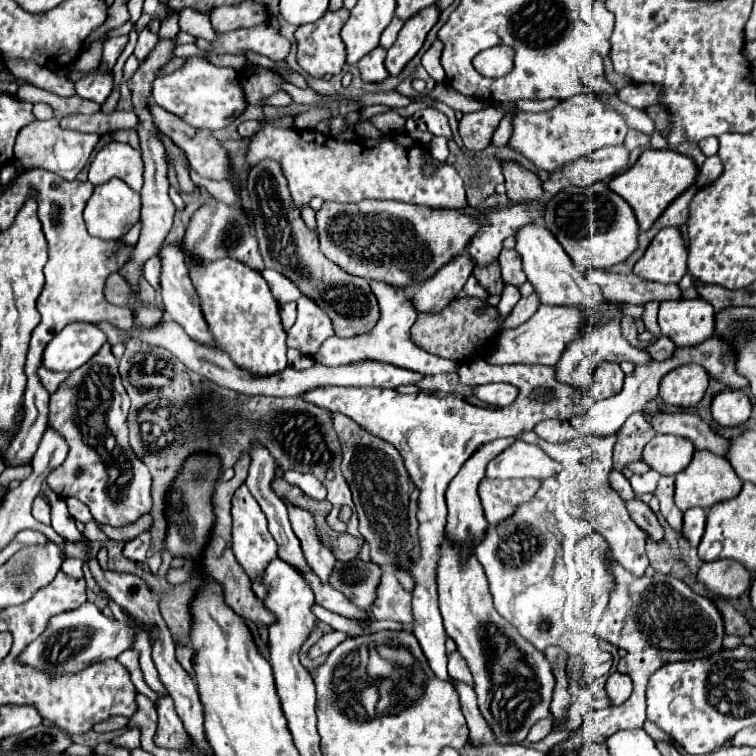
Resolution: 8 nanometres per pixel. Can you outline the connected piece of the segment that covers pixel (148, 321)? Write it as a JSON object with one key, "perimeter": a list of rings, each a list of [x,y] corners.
{"perimeter":[[[135,307],[135,315],[137,315],[137,325],[139,327],[151,327],[151,325],[155,325],[163,317],[163,311],[161,309]]]}

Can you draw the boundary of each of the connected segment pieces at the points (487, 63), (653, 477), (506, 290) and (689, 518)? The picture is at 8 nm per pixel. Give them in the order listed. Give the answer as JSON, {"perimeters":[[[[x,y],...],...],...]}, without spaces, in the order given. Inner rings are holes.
{"perimeters":[[[[499,45],[499,47],[491,47],[481,51],[473,65],[475,69],[485,75],[485,77],[503,77],[513,69],[513,58],[515,51],[511,47]]],[[[647,471],[643,475],[633,475],[631,477],[631,487],[633,487],[635,495],[641,497],[643,493],[655,493],[655,487],[657,487],[659,477],[661,475],[657,475],[655,471]]],[[[505,285],[503,287],[503,293],[501,293],[501,301],[499,301],[499,305],[497,305],[497,309],[503,313],[503,315],[507,315],[507,313],[511,313],[511,309],[515,307],[515,303],[521,299],[521,295],[519,295],[519,287],[513,287],[513,285]]],[[[691,507],[683,513],[683,529],[681,535],[687,539],[691,547],[697,547],[701,541],[705,529],[705,509],[701,507]]]]}

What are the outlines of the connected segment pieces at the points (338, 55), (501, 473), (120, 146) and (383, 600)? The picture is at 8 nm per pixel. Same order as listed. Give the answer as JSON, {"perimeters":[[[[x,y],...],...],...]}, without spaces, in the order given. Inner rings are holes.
{"perimeters":[[[[339,9],[339,11],[327,11],[319,21],[309,23],[309,25],[301,25],[295,31],[295,39],[297,39],[297,61],[299,65],[313,77],[323,77],[323,75],[337,75],[343,69],[345,63],[345,45],[341,41],[341,29],[345,25],[345,21],[349,19],[349,11],[347,9]]],[[[515,441],[503,453],[499,453],[487,465],[489,479],[547,479],[555,477],[561,471],[561,463],[553,461],[543,449],[537,445],[529,445],[525,441]]],[[[111,141],[109,145],[105,145],[91,161],[89,181],[93,185],[101,185],[113,177],[125,181],[133,191],[141,191],[143,187],[141,153],[127,143]]],[[[383,571],[379,589],[377,589],[377,601],[373,605],[373,617],[383,621],[399,621],[403,625],[411,625],[411,593],[401,587],[401,583],[395,579],[393,571]]]]}

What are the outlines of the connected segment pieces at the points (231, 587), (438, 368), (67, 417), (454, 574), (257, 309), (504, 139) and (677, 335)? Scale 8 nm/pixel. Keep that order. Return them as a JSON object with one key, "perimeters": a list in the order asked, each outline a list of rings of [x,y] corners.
{"perimeters":[[[[241,453],[241,457],[237,459],[237,465],[233,467],[235,469],[235,477],[231,481],[221,481],[217,483],[215,487],[215,495],[213,495],[213,503],[215,503],[215,525],[213,525],[213,531],[211,531],[211,539],[209,539],[209,545],[203,553],[203,559],[201,559],[201,567],[207,575],[211,575],[215,581],[219,581],[223,585],[223,591],[225,591],[225,603],[237,613],[241,615],[245,621],[261,621],[263,625],[273,625],[277,621],[275,613],[269,611],[265,607],[265,603],[255,597],[253,589],[251,589],[251,581],[249,577],[245,575],[245,571],[241,569],[241,565],[237,565],[237,559],[233,557],[233,551],[231,551],[231,497],[235,493],[235,489],[245,483],[245,477],[247,477],[247,469],[249,469],[249,455],[247,453]]],[[[371,281],[371,289],[379,301],[379,309],[381,309],[381,319],[379,323],[373,327],[371,333],[361,335],[361,337],[351,337],[351,339],[339,339],[339,337],[329,337],[329,341],[325,341],[325,345],[321,345],[321,349],[317,351],[317,357],[311,357],[313,363],[317,365],[345,365],[345,363],[355,363],[355,361],[363,361],[363,359],[373,359],[373,361],[385,361],[403,369],[411,369],[423,375],[435,375],[435,373],[457,373],[459,365],[435,355],[429,355],[427,351],[423,351],[421,347],[417,347],[411,341],[411,325],[417,319],[417,311],[413,309],[411,297],[407,297],[403,287],[395,287],[395,285],[387,285],[383,281]]],[[[105,343],[99,353],[95,353],[81,369],[75,369],[69,373],[65,379],[65,385],[57,389],[57,393],[51,395],[49,399],[49,423],[47,427],[57,429],[61,437],[65,437],[69,445],[67,459],[61,467],[57,467],[53,473],[47,477],[47,485],[51,487],[57,497],[67,499],[75,497],[83,501],[93,519],[97,523],[105,523],[111,527],[121,527],[121,525],[131,525],[135,523],[141,515],[145,515],[151,509],[151,497],[149,497],[149,487],[151,487],[151,475],[147,467],[135,457],[135,453],[129,447],[127,441],[127,411],[129,411],[129,397],[121,385],[121,377],[117,371],[117,359],[111,353],[111,345]]],[[[447,541],[441,547],[441,559],[437,567],[437,591],[439,591],[439,609],[443,615],[445,633],[457,643],[457,651],[467,661],[467,667],[473,675],[475,693],[479,697],[479,709],[493,729],[497,743],[521,743],[525,741],[531,725],[543,717],[549,717],[549,703],[553,697],[553,673],[549,661],[539,653],[529,641],[525,641],[513,625],[509,625],[493,607],[493,599],[489,595],[487,577],[483,573],[481,563],[471,557],[467,563],[461,563],[457,549]]],[[[185,257],[185,263],[189,267],[193,287],[199,295],[203,317],[213,339],[217,341],[217,347],[229,353],[235,365],[249,369],[249,373],[269,375],[285,369],[287,335],[279,319],[279,303],[271,295],[269,285],[261,273],[229,257],[217,261],[193,261],[193,257]]],[[[515,107],[510,110],[506,116],[503,117],[498,126],[498,129],[496,129],[492,137],[492,143],[494,145],[503,146],[509,141],[513,130],[512,120],[517,111],[518,109]]],[[[705,299],[665,301],[659,307],[659,327],[677,347],[701,345],[713,337],[715,309]]]]}

